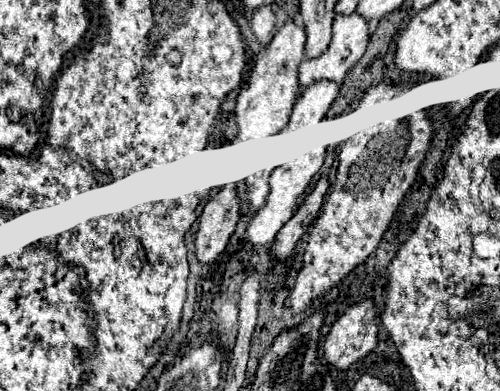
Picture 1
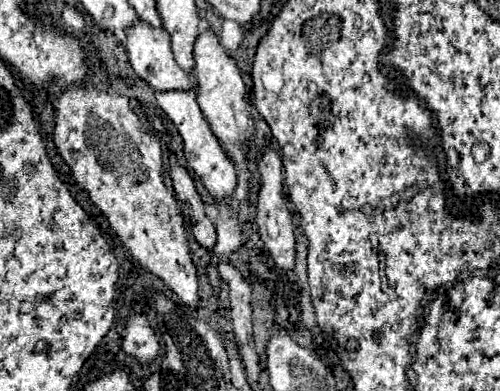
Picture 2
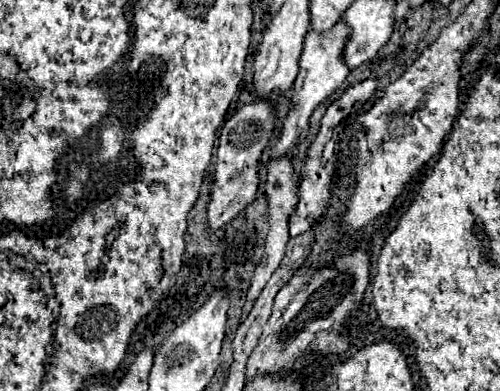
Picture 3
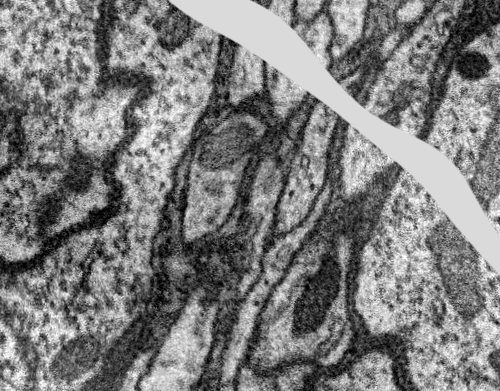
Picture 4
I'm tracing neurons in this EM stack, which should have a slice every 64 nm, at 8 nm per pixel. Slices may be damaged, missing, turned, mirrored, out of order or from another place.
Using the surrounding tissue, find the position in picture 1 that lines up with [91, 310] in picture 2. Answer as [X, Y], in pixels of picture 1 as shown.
[402, 312]

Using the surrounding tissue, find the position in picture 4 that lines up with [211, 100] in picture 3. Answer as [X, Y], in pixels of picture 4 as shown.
[183, 122]

